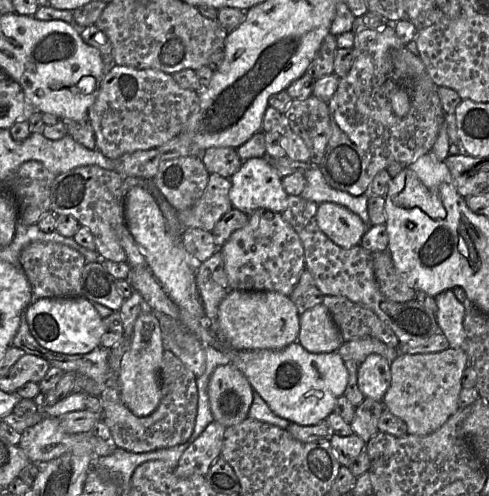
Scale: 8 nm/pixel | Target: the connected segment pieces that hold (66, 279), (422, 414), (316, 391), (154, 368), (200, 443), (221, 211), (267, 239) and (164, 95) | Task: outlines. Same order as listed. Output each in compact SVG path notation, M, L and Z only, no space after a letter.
M33 242L23 248L19 257L19 268L27 276L33 299L74 298L82 294L81 275L87 261L73 248L56 242Z
M462 348L428 354L400 353L390 364L391 383L382 399L385 410L406 423L408 435L425 436L436 431L460 409L459 394L467 367L468 356Z
M297 341L282 350L249 350L227 355L270 409L290 423L311 426L326 420L348 384L348 370L338 352L311 353Z
M141 312L134 324L131 345L125 352L117 372L122 400L138 417L151 415L160 404L162 394L159 375L164 352L162 330L158 319L153 312Z
M214 420L183 452L174 473L179 478L204 476L221 455L226 427Z
M210 174L207 187L197 202L187 210L177 211L177 218L183 227L183 232L188 228L199 228L211 232L217 222L233 208L229 199L230 188L229 178L224 178L219 174Z
M256 210L248 223L233 232L220 248L230 290L274 291L290 297L306 269L302 242L281 213Z
M114 65L105 73L99 94L87 113L95 134L96 150L115 160L125 154L159 148L182 132L197 103L198 92L181 88L172 75L159 70Z

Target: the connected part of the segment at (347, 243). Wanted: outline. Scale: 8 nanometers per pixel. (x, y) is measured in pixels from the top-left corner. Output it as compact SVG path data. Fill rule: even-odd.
M332 202L318 205L316 219L321 231L331 241L347 249L360 245L368 229L357 214Z

